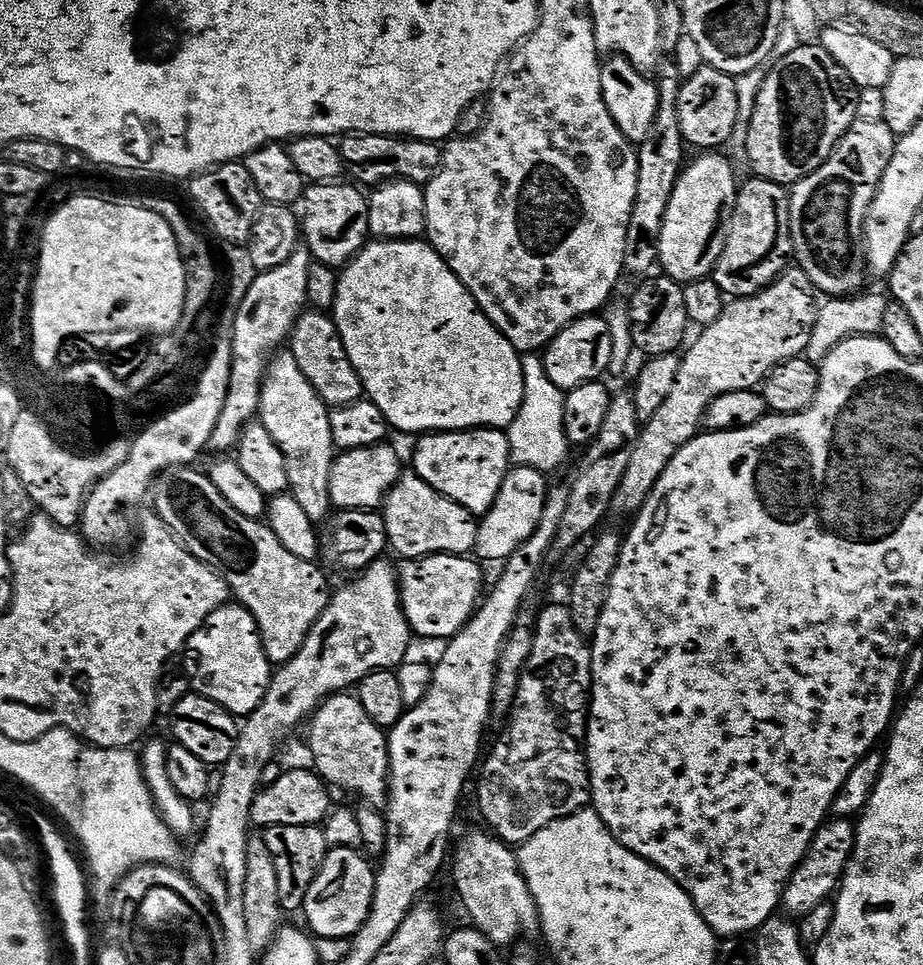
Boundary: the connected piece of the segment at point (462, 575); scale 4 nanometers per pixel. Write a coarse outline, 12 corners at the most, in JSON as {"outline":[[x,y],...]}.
{"outline":[[438,554],[399,561],[417,637],[447,642],[486,588],[481,565]]}

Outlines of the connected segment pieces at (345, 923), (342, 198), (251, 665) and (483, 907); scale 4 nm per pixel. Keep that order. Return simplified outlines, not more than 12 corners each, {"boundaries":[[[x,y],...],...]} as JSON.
{"boundaries":[[[325,856],[302,916],[313,937],[349,939],[374,898],[373,865]],[[305,187],[303,247],[343,269],[364,247],[368,201],[359,187]],[[221,604],[183,649],[183,675],[237,718],[274,671],[256,620]],[[484,832],[450,856],[461,906],[500,949],[535,929],[517,853]]]}

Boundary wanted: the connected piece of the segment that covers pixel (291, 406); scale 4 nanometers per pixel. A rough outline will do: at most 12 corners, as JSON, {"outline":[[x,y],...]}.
{"outline":[[291,350],[268,362],[259,423],[306,518],[333,511],[330,409]]}

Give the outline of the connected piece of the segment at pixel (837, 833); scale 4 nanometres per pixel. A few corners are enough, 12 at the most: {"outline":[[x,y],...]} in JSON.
{"outline":[[856,824],[820,825],[782,889],[789,917],[814,911],[837,891]]}

